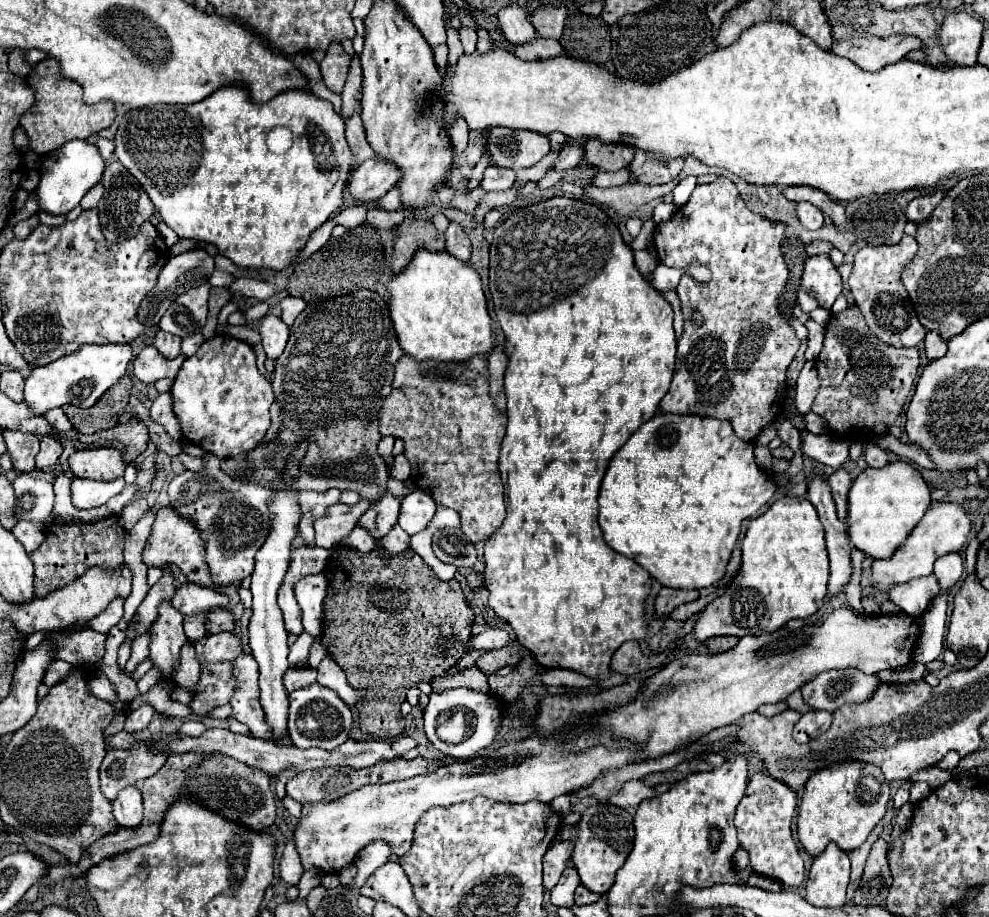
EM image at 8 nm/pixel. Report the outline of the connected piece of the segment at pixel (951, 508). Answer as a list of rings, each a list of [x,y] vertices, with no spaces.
[[[937,502],[931,504],[923,520],[915,526],[915,530],[909,534],[909,538],[899,546],[899,550],[889,558],[889,560],[873,560],[873,590],[875,592],[887,592],[891,586],[899,582],[907,582],[917,576],[929,576],[933,574],[933,564],[937,558],[949,554],[949,552],[959,552],[969,536],[971,530],[971,518],[969,512],[957,504],[957,502]]]

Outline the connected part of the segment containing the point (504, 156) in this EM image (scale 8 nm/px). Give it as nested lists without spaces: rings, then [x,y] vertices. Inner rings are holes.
[[[491,128],[487,150],[493,166],[519,170],[537,164],[549,152],[549,138],[535,132]]]

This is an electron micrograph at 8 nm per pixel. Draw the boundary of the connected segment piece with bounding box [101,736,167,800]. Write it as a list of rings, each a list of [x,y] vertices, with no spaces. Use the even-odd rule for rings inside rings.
[[[139,738],[137,746],[127,750],[109,750],[101,764],[101,790],[109,800],[115,800],[119,790],[153,776],[167,760],[167,754],[153,748],[157,738]]]

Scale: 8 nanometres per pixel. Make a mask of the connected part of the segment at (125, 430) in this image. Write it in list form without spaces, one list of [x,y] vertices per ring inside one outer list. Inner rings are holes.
[[[131,418],[125,424],[117,424],[115,428],[109,428],[107,434],[93,434],[83,438],[83,442],[97,442],[97,440],[119,440],[125,444],[125,464],[137,460],[149,444],[149,432],[147,426],[139,418]]]

